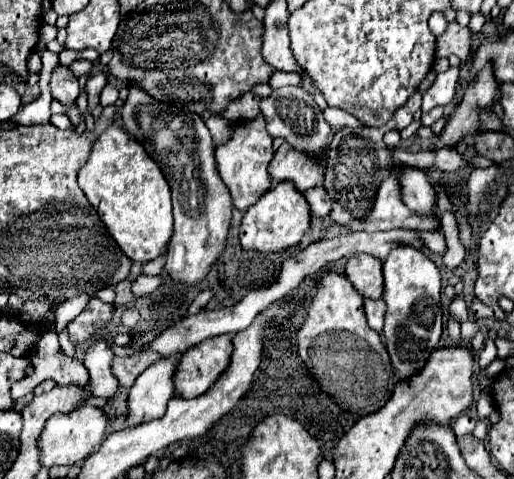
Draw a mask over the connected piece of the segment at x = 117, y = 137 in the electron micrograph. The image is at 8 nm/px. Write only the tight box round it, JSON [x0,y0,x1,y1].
[78,125,174,263]

